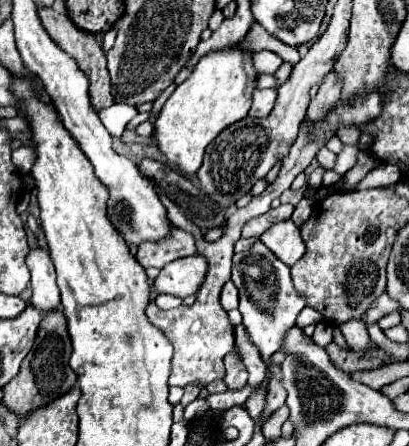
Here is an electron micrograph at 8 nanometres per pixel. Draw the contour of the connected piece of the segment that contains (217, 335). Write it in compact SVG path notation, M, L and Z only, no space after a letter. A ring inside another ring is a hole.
M329 72L325 76L327 80L321 84L317 96L311 100L309 108L307 108L307 116L299 128L299 136L295 140L295 144L291 146L291 152L283 158L283 168L279 172L279 178L267 186L267 190L259 196L255 196L249 206L245 208L239 208L235 210L235 214L229 218L229 224L227 224L227 230L225 234L217 240L217 242L207 242L201 234L201 230L185 218L185 214L181 212L181 208L173 202L167 200L167 196L163 196L163 192L159 190L159 196L161 196L161 202L167 206L167 212L169 212L169 218L173 220L173 224L189 234L193 234L195 238L195 246L197 246L197 254L201 254L207 262L209 262L209 270L207 270L207 276L205 276L205 282L201 284L199 292L197 292L197 300L195 304L191 306L179 306L179 308L173 308L173 310L159 310L155 302L151 302L147 306L147 318L169 338L169 342L173 344L173 366L171 366L171 376L169 376L169 384L171 386L185 386L185 384L191 384L191 382L197 382L199 388L205 388L209 382L213 380L221 380L225 376L225 366L223 366L223 358L235 350L235 338L233 338L233 330L235 326L231 324L229 320L229 314L225 312L225 308L221 306L219 302L219 294L225 286L225 282L231 278L231 258L233 258L233 244L241 238L241 228L243 224L253 218L253 216L259 216L259 214L265 214L269 208L271 208L271 200L281 196L283 190L287 190L293 182L293 178L297 174L301 174L309 164L311 160L315 158L317 150L323 148L327 144L327 140L333 136L329 130L325 130L325 124L333 112L333 106L335 102L339 100L339 82L335 80L335 74ZM311 128L315 128L315 134L317 138L315 140L309 140L309 134L311 134Z

